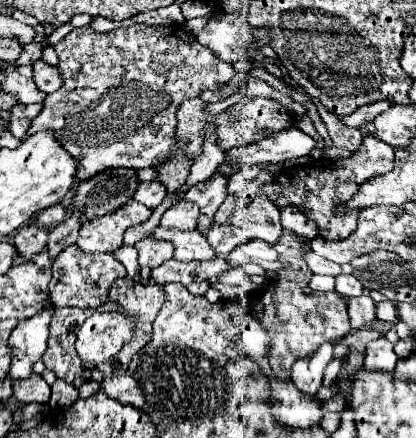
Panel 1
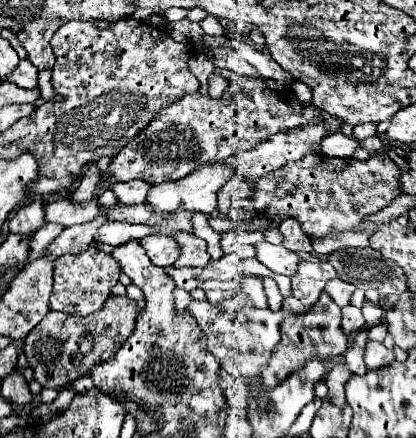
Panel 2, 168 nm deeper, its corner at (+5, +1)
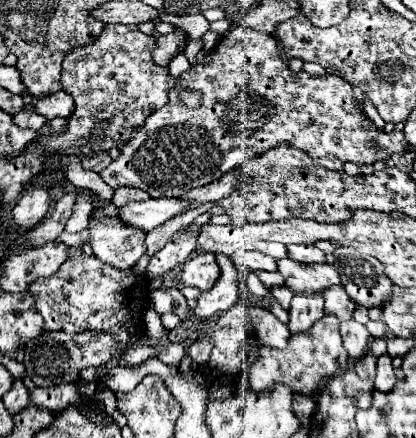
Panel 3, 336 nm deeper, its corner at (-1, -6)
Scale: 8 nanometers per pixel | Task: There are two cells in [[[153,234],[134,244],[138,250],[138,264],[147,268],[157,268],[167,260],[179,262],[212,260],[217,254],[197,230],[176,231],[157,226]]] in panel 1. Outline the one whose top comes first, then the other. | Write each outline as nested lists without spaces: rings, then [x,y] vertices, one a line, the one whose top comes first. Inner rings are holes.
[[[157,226],[152,232],[152,237],[172,242],[174,259],[179,262],[212,260],[217,254],[207,241],[206,236],[201,236],[197,230],[176,231],[176,229]]]
[[[152,235],[144,240],[139,240],[134,246],[138,250],[138,264],[141,267],[157,268],[167,260],[174,259],[172,242],[167,243],[167,241],[152,237]]]

